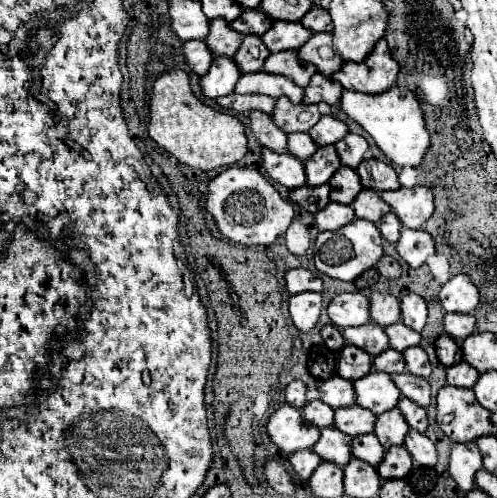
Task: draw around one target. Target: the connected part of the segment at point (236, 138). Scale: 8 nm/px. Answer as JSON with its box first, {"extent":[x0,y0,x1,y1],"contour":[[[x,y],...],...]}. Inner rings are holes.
{"extent":[148,69,248,171],"contour":[[[182,69],[166,71],[154,81],[150,95],[148,135],[180,163],[200,171],[228,167],[240,161],[248,151],[244,125],[234,115],[198,101],[190,89],[190,77]]]}

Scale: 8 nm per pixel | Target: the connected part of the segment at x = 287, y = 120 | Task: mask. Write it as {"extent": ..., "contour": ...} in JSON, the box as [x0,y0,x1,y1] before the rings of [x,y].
{"extent":[272,97,320,133],"contour":[[[280,97],[272,111],[272,121],[284,133],[306,133],[320,119],[316,105],[290,105],[286,97]]]}

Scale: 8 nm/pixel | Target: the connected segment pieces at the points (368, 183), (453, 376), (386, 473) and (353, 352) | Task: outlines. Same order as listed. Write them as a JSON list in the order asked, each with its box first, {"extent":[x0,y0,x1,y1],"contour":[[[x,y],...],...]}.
[{"extent":[356,159,400,191],"contour":[[[366,159],[356,169],[362,187],[374,189],[374,191],[394,191],[400,187],[398,175],[392,169],[392,165],[378,161],[378,159]]]},{"extent":[446,361,480,387],"contour":[[[460,361],[446,369],[446,381],[448,385],[454,385],[454,387],[472,387],[474,381],[478,381],[478,377],[480,373],[466,361]]]},{"extent":[376,445,412,479],"contour":[[[400,445],[400,447],[390,447],[384,453],[384,459],[376,465],[376,473],[382,479],[402,479],[408,475],[412,467],[412,457],[410,453]]]},{"extent":[338,345,372,381],"contour":[[[344,345],[340,349],[340,357],[338,357],[340,377],[348,381],[356,381],[366,373],[370,373],[370,369],[372,369],[372,357],[364,349],[356,349],[354,345]]]}]

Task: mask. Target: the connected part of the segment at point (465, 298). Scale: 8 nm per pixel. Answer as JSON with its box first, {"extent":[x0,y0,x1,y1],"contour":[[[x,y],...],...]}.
{"extent":[438,275,478,313],"contour":[[[456,275],[442,285],[438,301],[448,313],[472,313],[478,305],[478,289],[466,275]]]}

